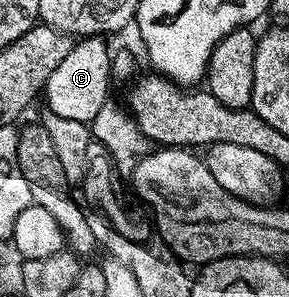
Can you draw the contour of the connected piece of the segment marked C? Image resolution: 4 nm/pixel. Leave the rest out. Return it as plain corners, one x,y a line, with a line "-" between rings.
85,36
72,46
65,60
54,69
47,81
44,98
47,110
56,116
79,123
91,123
108,102
108,87
112,85
111,50
101,36

